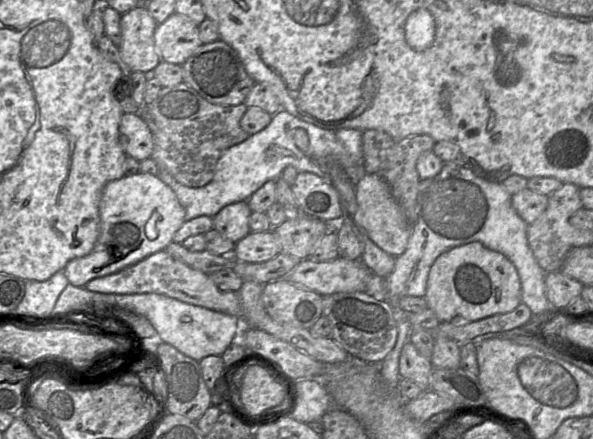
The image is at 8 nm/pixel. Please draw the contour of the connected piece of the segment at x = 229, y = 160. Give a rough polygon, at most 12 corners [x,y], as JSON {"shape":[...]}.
{"shape":[[275,113],[267,127],[224,151],[207,185],[167,171],[185,220],[247,201],[286,166],[328,173],[296,146]]}

